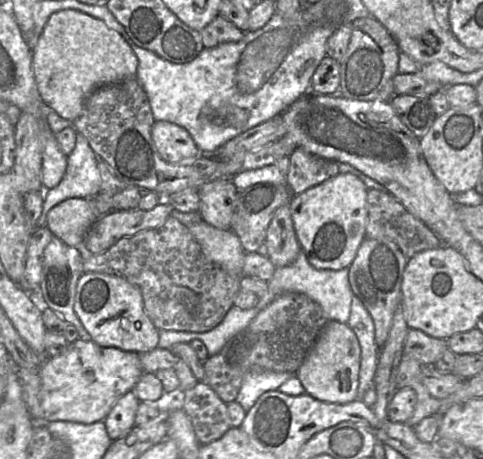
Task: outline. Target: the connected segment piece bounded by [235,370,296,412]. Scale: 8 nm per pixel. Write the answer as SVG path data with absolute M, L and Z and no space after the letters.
M250 371L244 377L235 401L248 412L264 392L278 389L293 376L296 374L291 372Z

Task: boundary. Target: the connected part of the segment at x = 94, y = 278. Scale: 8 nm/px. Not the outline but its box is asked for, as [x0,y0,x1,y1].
[74,273,159,353]

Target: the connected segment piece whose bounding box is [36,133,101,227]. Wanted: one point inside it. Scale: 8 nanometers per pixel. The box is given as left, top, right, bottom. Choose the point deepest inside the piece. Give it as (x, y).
(82, 179)

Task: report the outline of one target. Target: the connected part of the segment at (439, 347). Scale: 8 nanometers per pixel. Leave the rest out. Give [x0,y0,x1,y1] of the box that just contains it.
[403,328,448,365]

